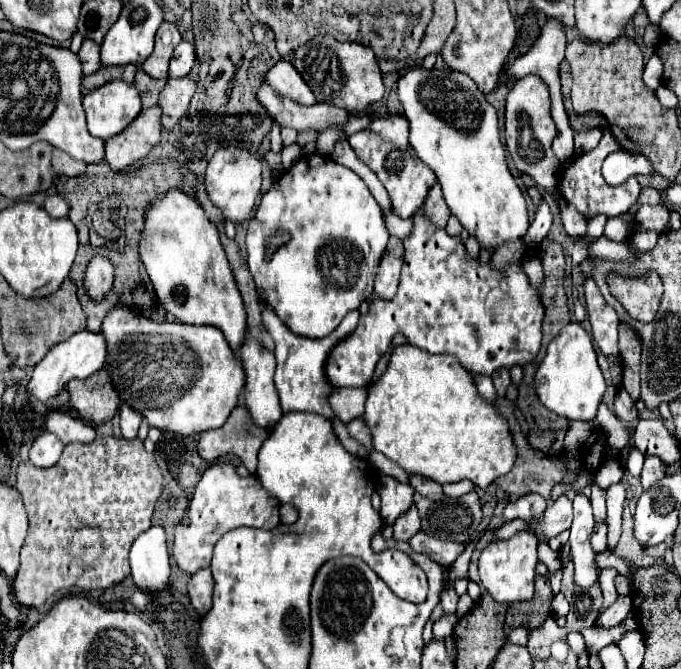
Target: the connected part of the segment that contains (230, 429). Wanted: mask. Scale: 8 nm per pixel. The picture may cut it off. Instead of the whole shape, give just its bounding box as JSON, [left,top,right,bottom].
[198,406,268,474]

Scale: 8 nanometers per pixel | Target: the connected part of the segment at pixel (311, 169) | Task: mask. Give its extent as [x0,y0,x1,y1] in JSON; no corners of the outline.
[246,154,390,338]

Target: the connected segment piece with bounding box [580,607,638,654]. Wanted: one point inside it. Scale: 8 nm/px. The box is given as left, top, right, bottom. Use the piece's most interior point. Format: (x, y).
(596, 638)

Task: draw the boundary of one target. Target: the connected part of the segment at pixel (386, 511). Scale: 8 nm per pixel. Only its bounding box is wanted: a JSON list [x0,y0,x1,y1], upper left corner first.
[380,476,414,524]

